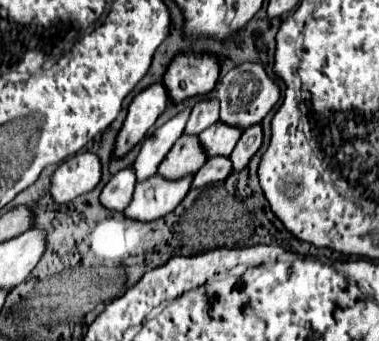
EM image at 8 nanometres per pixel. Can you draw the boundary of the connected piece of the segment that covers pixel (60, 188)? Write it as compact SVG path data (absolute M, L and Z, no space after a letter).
M77 153L53 173L51 195L57 203L69 203L75 197L93 191L101 181L101 161L95 153Z

